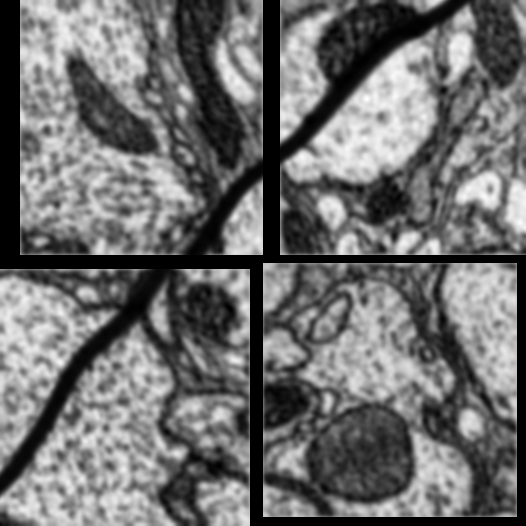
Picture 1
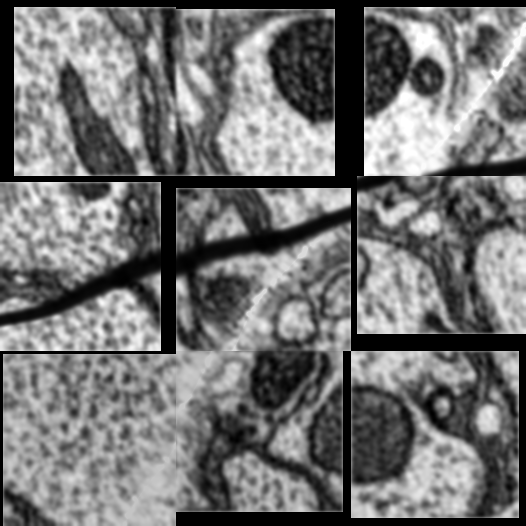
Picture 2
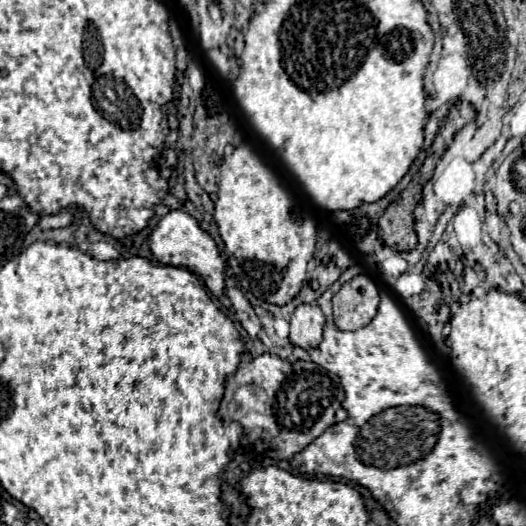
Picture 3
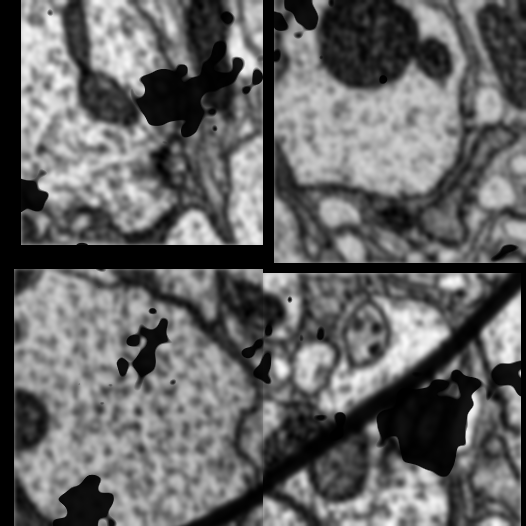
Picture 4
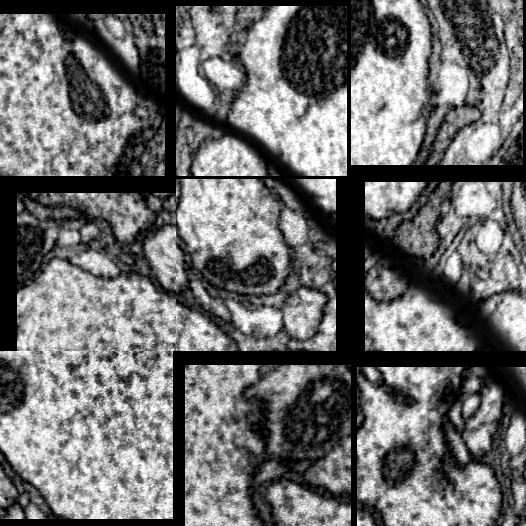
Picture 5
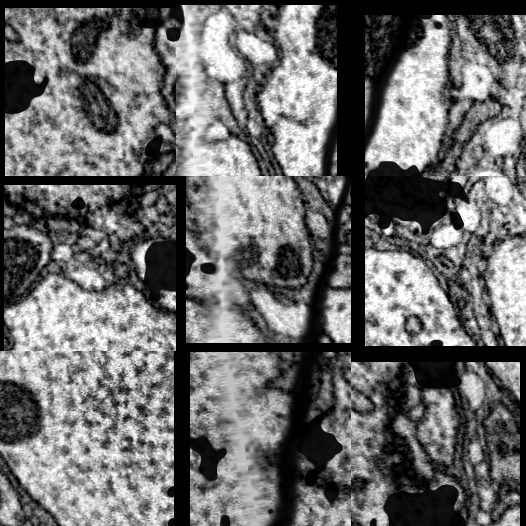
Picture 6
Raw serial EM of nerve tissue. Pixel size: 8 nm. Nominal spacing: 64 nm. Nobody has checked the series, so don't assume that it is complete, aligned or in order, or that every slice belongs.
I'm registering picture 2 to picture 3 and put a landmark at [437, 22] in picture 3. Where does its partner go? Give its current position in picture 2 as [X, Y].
[462, 54]

